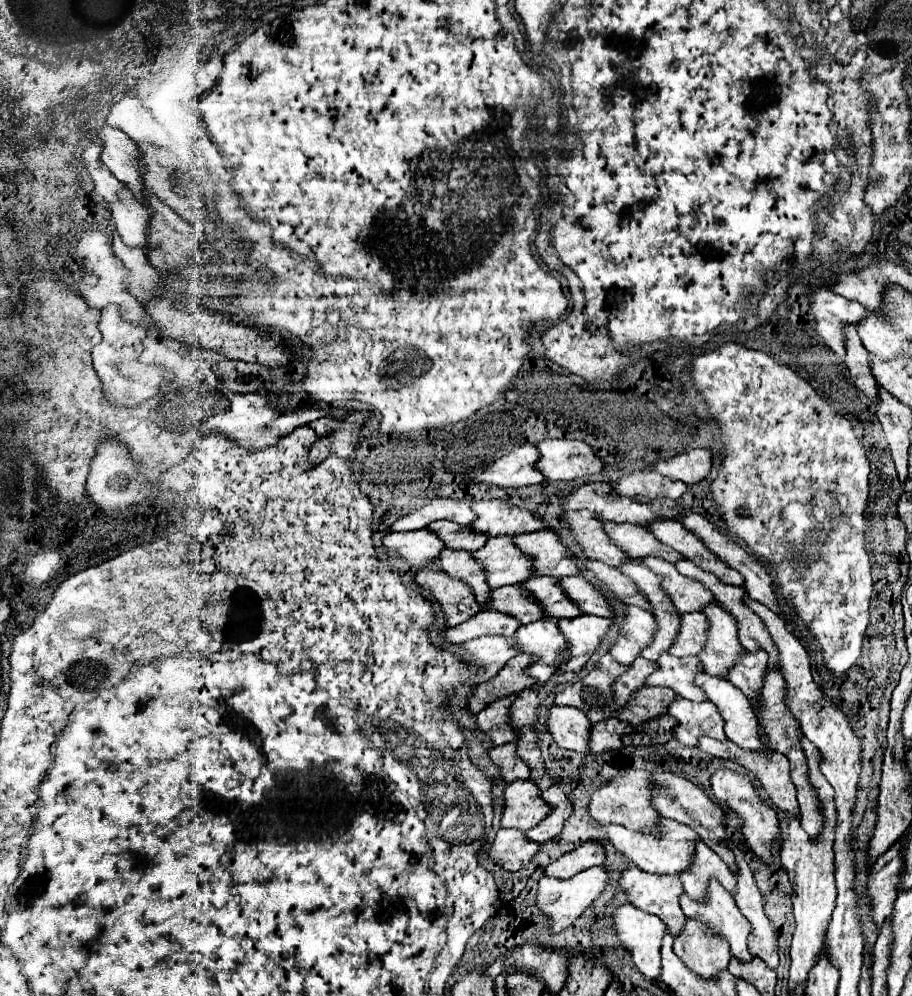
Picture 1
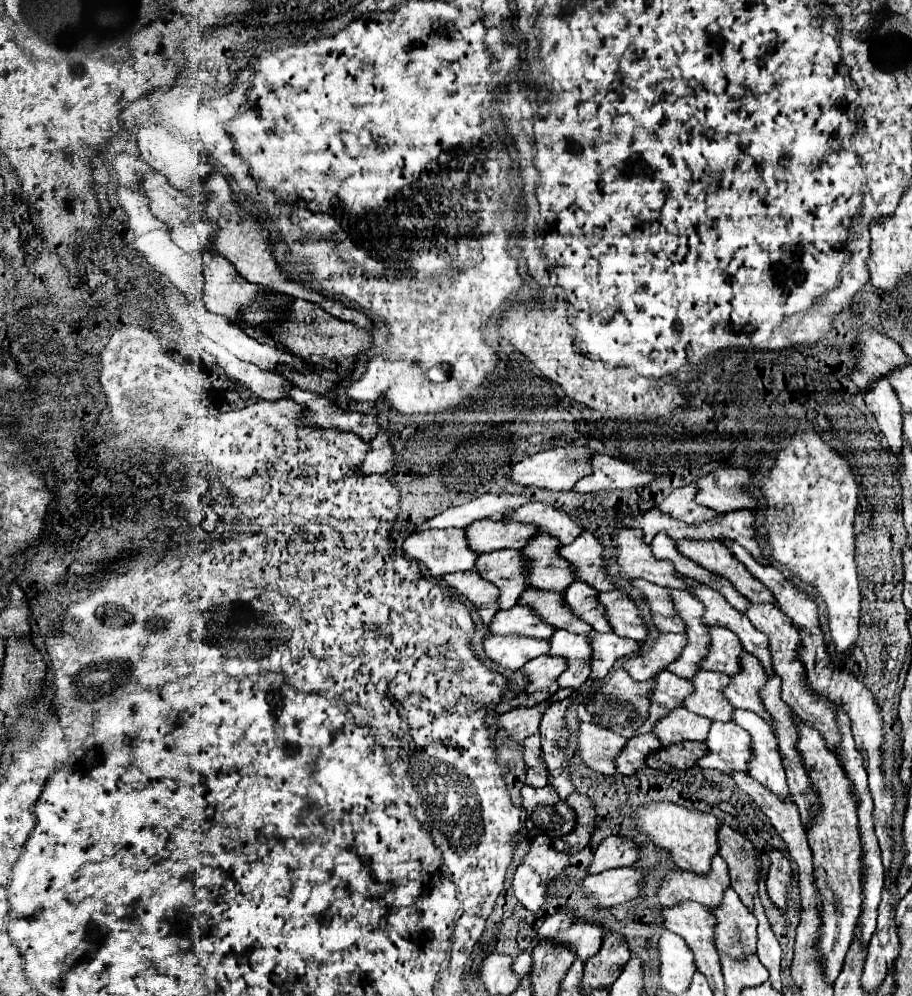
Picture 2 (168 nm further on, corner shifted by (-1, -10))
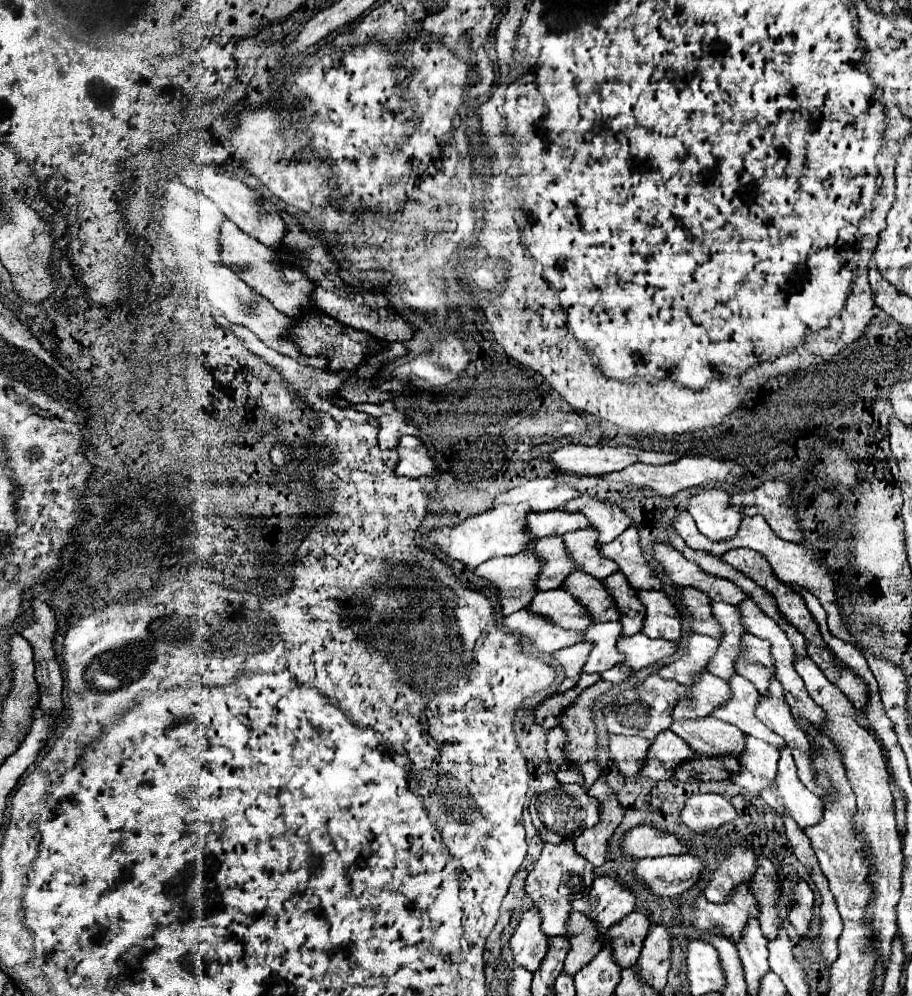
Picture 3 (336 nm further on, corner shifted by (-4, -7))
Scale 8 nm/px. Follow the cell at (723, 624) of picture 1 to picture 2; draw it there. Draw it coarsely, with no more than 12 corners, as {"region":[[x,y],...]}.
{"region":[[746,652],[742,672],[732,676],[724,696],[734,708],[746,708],[770,722],[758,702],[768,678],[758,658]]}

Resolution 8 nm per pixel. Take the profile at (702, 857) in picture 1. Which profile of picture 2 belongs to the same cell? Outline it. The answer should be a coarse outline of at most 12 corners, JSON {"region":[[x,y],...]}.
{"region":[[728,888],[712,910],[716,948],[734,960],[756,954],[756,918]]}

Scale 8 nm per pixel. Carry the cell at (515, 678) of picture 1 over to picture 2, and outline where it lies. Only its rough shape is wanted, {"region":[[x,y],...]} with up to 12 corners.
{"region":[[538,656],[522,668],[530,676],[518,698],[498,704],[498,712],[532,706],[538,692],[548,700],[560,688],[562,656]]}

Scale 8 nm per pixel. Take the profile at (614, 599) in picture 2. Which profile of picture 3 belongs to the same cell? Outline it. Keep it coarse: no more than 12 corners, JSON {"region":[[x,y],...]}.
{"region":[[637,591],[641,633],[677,641],[681,621],[663,591]]}

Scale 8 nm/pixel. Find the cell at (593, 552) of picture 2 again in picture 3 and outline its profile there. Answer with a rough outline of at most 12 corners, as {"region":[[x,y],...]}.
{"region":[[631,525],[599,553],[635,591],[661,589]]}

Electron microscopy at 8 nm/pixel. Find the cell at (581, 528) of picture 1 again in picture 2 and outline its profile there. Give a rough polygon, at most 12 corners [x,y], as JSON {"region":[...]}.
{"region":[[642,530],[612,532],[620,576],[690,592],[670,560],[658,560]]}

